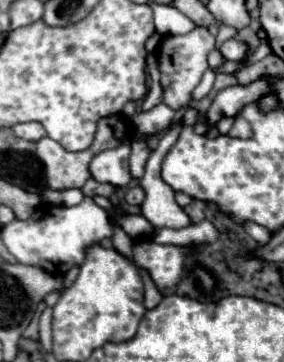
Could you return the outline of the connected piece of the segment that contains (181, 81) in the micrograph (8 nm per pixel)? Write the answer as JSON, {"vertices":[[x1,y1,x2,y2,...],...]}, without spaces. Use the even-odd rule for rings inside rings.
{"vertices":[[196,27,186,35,168,35,162,39,158,49,158,69,160,69,160,85,164,91,164,103,170,109,184,109,190,103,192,89,200,83,204,71,208,69,206,57,214,49,216,39,208,29]]}

